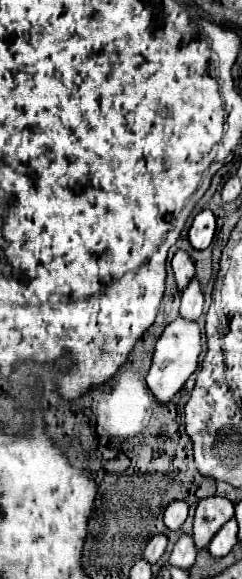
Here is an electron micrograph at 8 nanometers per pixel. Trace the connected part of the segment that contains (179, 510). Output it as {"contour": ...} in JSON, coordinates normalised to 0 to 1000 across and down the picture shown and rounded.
{"contour":[[[711,865],[686,876],[686,883],[678,883],[678,903],[686,903],[686,910],[702,917],[727,917],[760,903],[760,896],[777,889],[777,876],[785,872],[769,865]]]}

